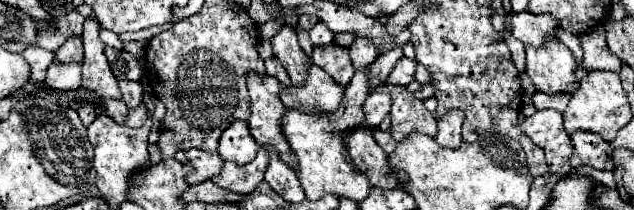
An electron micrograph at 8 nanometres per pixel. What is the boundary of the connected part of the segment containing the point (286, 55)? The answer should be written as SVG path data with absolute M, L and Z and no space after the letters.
M282 25L280 31L274 33L270 43L272 43L272 49L274 49L274 57L288 71L292 83L304 83L306 77L308 77L306 67L310 65L312 59L306 57L304 51L300 49L294 27L292 25Z

